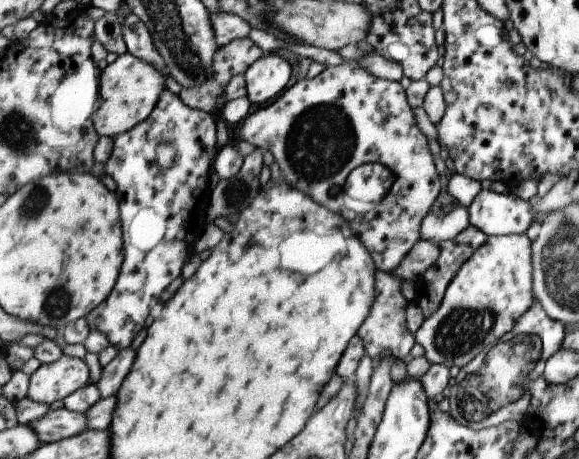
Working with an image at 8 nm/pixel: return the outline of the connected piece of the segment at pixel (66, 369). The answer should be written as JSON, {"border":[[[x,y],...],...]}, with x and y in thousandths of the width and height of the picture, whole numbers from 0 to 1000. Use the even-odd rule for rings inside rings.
{"border":[[[109,771],[97,786],[69,793],[50,819],[43,865],[81,885],[142,843],[152,830],[152,802],[140,780]]]}

